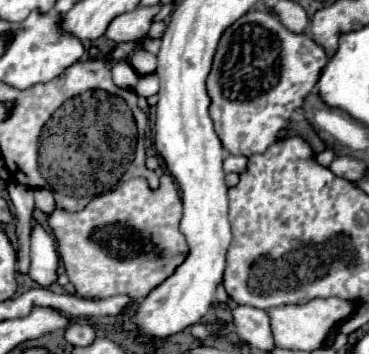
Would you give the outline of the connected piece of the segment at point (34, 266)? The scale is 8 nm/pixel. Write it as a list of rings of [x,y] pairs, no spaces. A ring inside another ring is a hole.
[[[35,224],[31,228],[29,276],[37,286],[47,288],[57,282],[57,268],[59,268],[59,254],[55,248],[55,240],[41,224]]]

